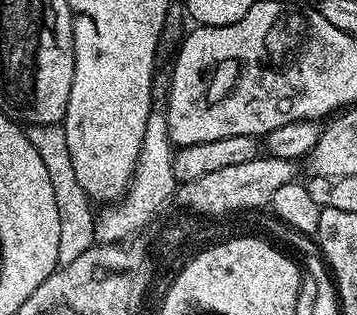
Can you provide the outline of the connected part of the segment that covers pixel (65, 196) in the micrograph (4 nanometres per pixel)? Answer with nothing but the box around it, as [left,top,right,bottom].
[27,124,95,265]

